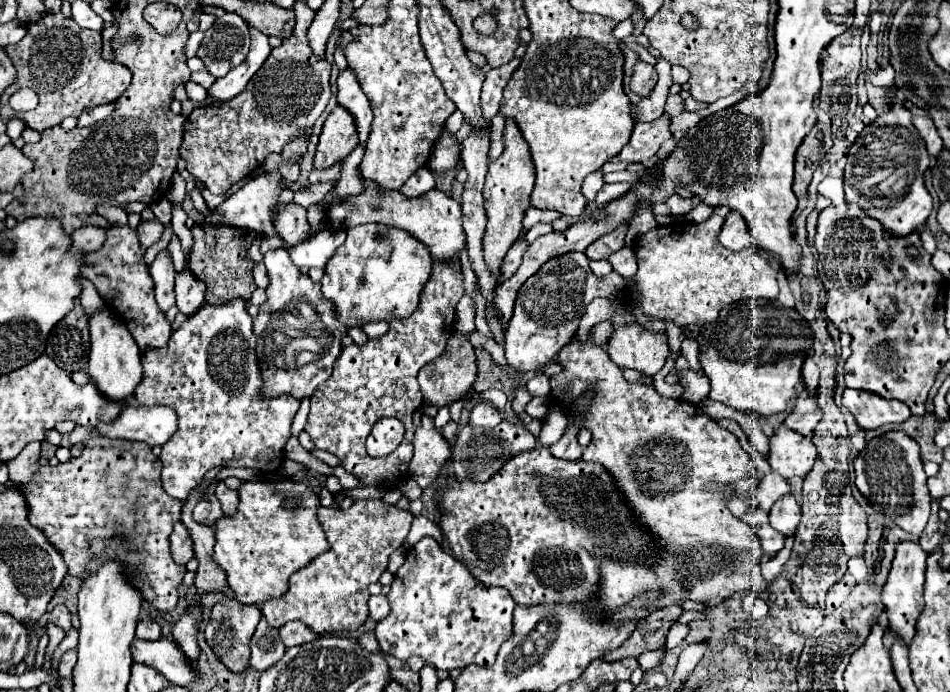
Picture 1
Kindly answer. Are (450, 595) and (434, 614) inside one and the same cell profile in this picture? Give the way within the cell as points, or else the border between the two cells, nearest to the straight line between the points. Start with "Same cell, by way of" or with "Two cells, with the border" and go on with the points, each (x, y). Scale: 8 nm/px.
Same cell, by way of (440, 605)

